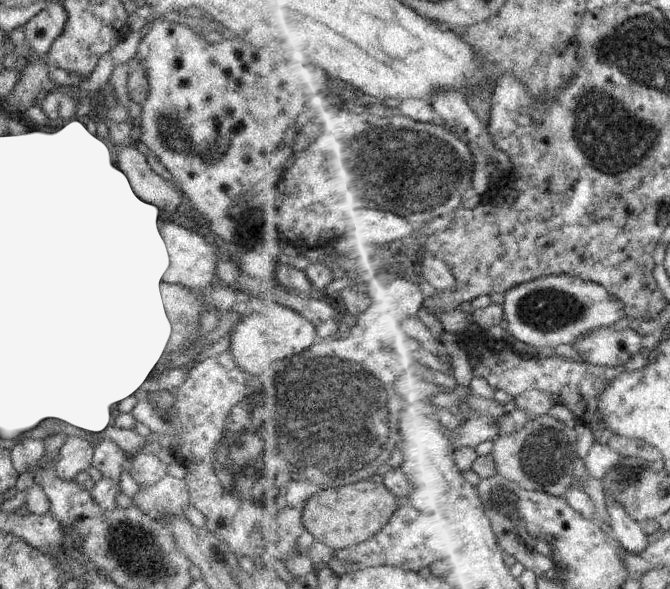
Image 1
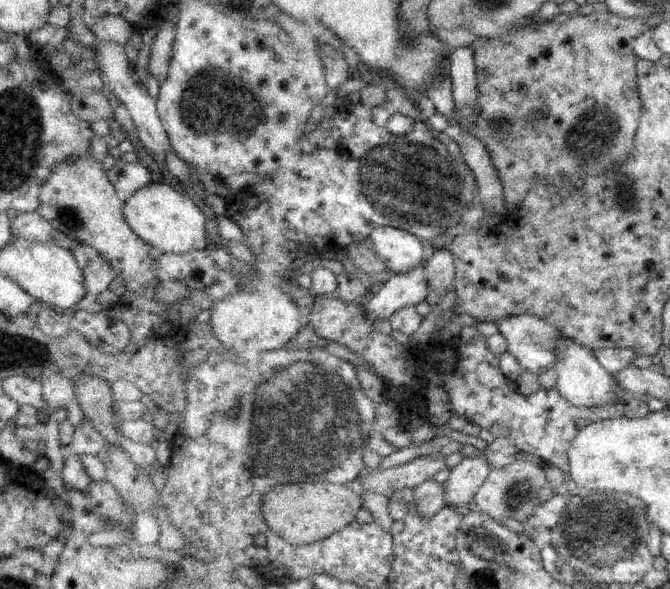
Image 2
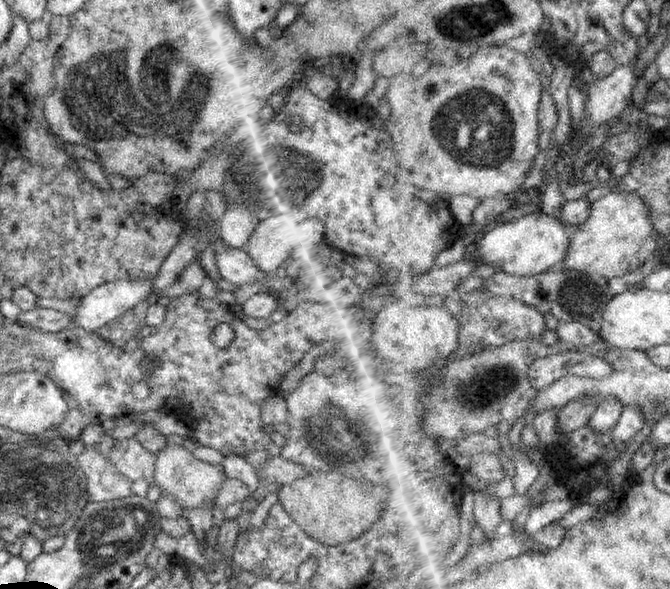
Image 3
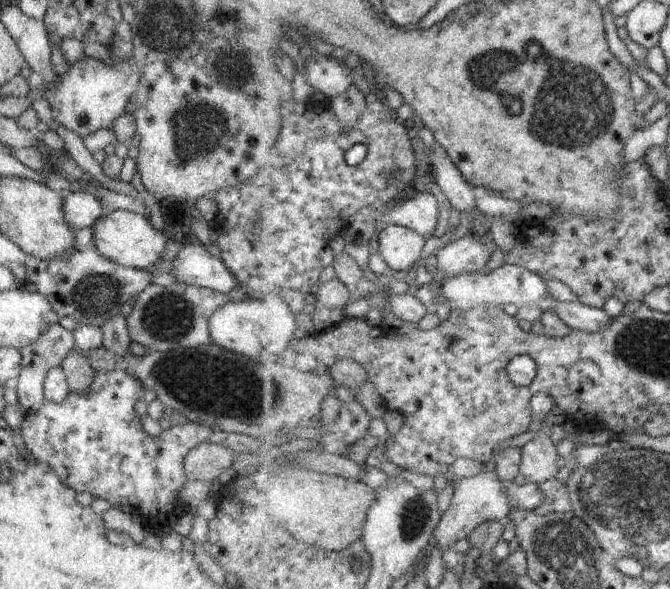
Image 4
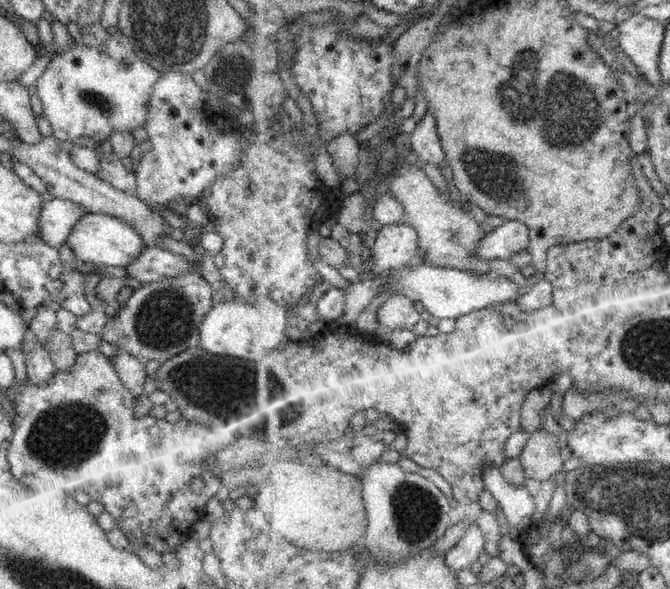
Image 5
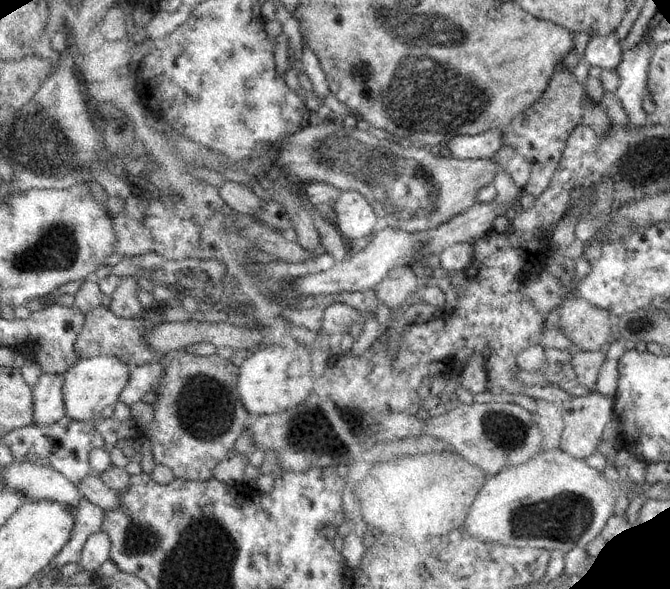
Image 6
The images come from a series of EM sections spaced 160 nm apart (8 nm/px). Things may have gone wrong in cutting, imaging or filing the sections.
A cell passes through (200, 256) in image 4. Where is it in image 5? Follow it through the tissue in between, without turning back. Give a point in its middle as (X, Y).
(153, 264)

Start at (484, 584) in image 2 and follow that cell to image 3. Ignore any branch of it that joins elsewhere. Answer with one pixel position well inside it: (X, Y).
(107, 546)

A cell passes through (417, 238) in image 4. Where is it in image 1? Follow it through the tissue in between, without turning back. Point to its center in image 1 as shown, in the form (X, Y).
(379, 227)

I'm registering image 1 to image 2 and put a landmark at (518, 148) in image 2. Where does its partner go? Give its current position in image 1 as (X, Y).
(490, 116)

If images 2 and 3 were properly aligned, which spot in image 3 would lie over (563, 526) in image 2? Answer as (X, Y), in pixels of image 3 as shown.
(70, 481)

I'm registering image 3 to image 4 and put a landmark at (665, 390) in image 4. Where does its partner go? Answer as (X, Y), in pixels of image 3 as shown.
(3, 386)

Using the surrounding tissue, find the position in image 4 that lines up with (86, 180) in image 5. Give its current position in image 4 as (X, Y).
(91, 178)

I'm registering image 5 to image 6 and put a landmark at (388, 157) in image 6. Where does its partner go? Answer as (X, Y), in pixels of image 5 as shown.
(450, 211)

